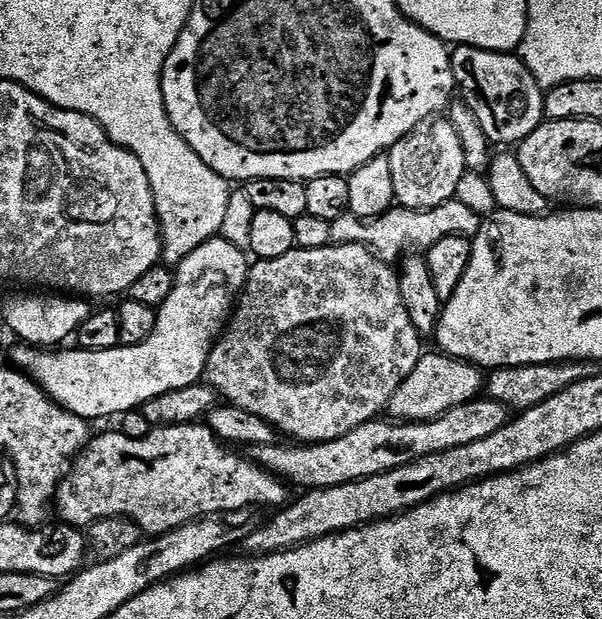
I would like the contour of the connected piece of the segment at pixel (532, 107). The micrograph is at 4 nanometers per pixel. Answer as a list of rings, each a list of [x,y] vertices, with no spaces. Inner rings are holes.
[[[456,46],[451,55],[459,97],[477,117],[489,143],[512,148],[515,142],[517,145],[530,138],[542,121],[542,90],[523,61],[512,52],[473,46]]]

